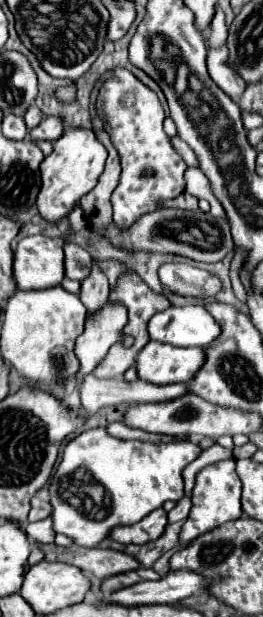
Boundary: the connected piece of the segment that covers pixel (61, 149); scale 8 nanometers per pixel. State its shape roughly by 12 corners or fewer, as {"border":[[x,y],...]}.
{"border":[[64,131],[40,165],[40,217],[58,223],[98,183],[106,147]]}

